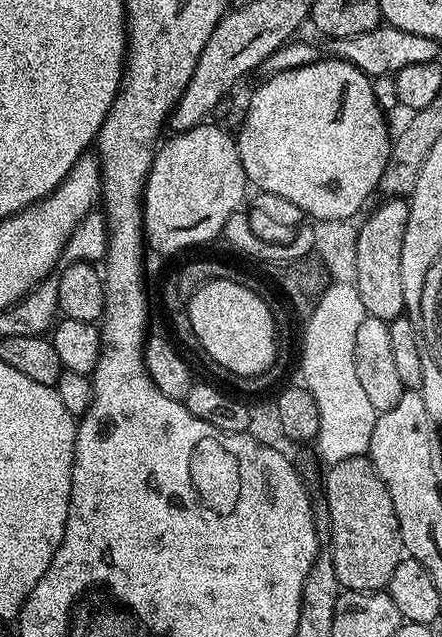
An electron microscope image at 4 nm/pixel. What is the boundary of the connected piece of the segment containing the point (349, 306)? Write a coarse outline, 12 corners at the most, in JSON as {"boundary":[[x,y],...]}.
{"boundary":[[333,281],[304,322],[303,385],[325,467],[367,455],[378,411],[354,372],[365,318]]}

